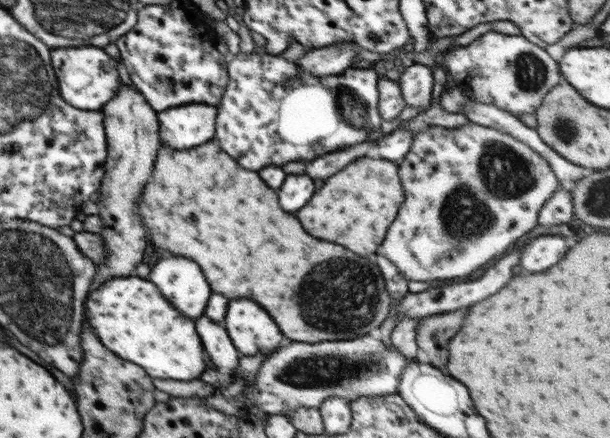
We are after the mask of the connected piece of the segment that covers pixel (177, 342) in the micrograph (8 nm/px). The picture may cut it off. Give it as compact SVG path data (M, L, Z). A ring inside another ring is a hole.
M114 278L88 294L86 316L94 324L94 334L116 356L142 366L152 379L196 381L206 371L202 360L202 344L194 330L194 322L184 318L168 304L160 290L142 278Z

